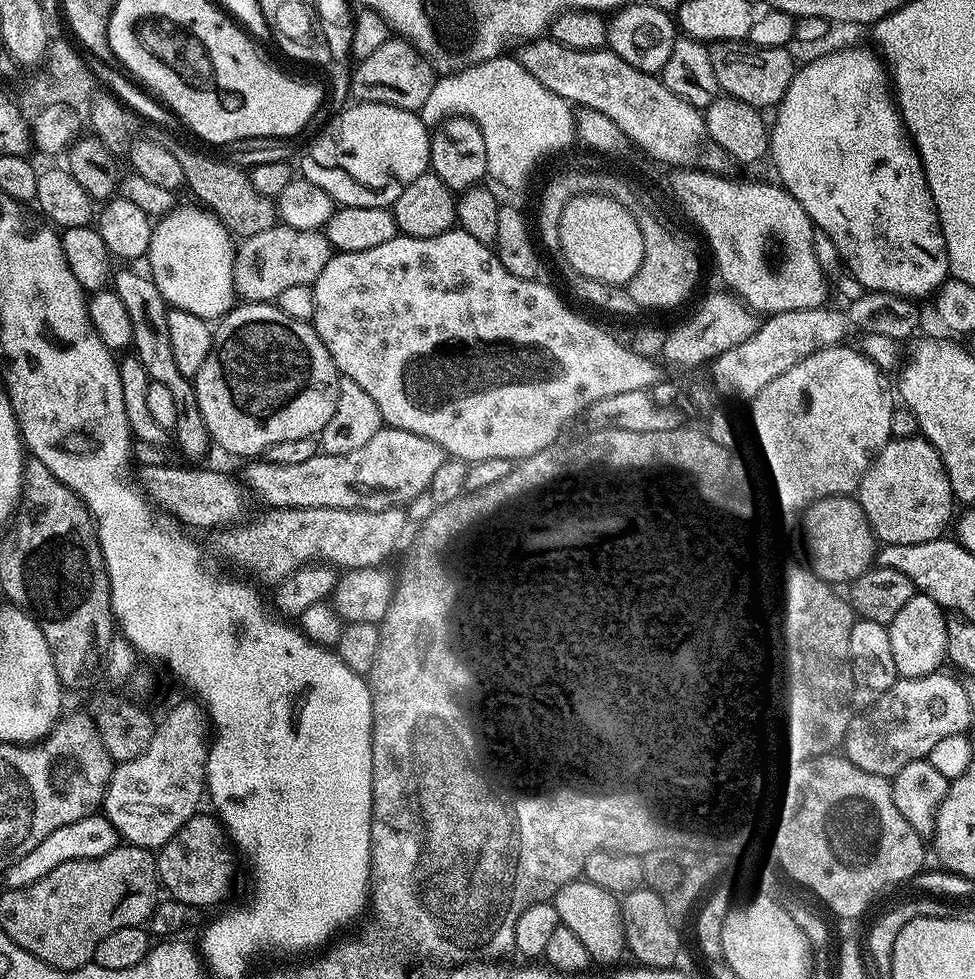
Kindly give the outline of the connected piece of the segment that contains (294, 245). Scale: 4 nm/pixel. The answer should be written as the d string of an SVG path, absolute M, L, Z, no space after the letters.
M277 223L262 234L243 237L235 249L234 290L241 301L254 304L274 302L282 290L290 286L315 284L318 274L326 270L326 262L334 254L332 243L320 230L294 230Z

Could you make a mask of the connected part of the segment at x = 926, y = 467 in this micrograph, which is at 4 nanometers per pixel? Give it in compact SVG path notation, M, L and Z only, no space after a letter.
M919 434L901 440L889 439L882 451L872 459L872 465L861 478L858 499L870 522L872 532L881 545L910 546L918 542L941 539L947 533L944 531L947 530L948 523L952 520L954 497L950 478L946 474L944 463L936 447Z

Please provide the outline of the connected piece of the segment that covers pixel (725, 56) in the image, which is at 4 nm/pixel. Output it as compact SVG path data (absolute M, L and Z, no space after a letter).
M735 40L716 42L708 49L719 91L725 96L738 98L738 102L746 102L746 106L761 110L772 110L779 105L796 73L797 61L792 61L788 51L787 47L758 48L754 44Z

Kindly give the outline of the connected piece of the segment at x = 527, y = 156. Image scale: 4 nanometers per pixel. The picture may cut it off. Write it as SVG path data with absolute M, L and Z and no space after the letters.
M512 54L490 58L461 72L441 75L430 90L430 95L426 98L426 104L422 109L427 123L432 126L443 124L450 116L465 116L476 123L486 138L488 176L496 179L504 188L522 187L543 156L548 156L551 152L560 152L571 140L577 139L577 117L572 111L574 108L571 103L552 93L542 82L532 77L520 64L519 59Z

